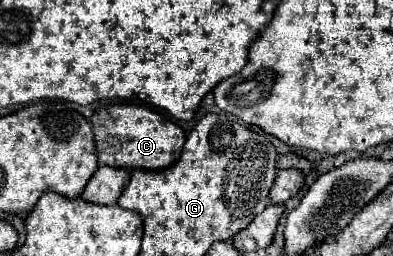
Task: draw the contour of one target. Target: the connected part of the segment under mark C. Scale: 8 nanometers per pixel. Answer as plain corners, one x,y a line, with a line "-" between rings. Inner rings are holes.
113,102
101,106
93,118
93,134
97,144
99,164
119,166
119,168
145,168
161,170
179,160
179,154
185,144
185,132
181,126
171,122
167,116
137,104

